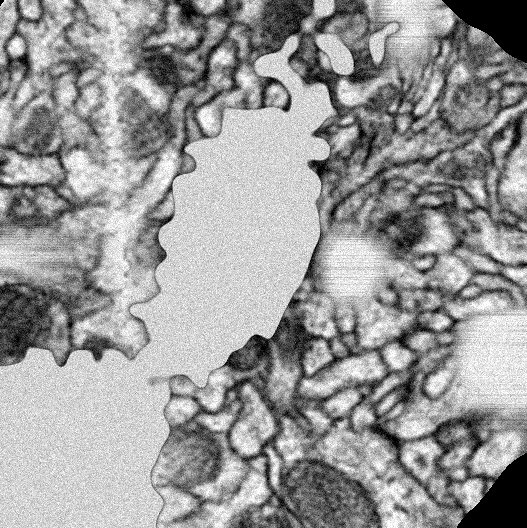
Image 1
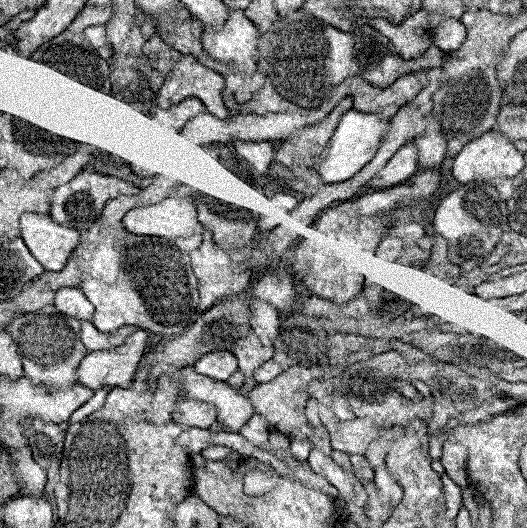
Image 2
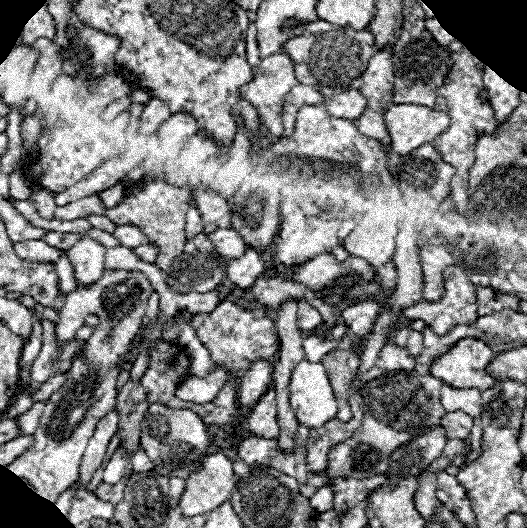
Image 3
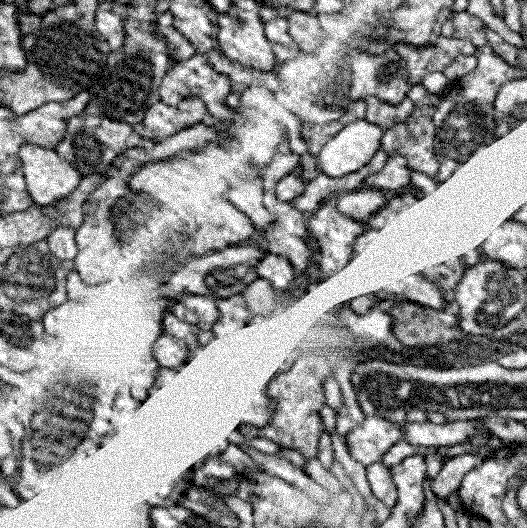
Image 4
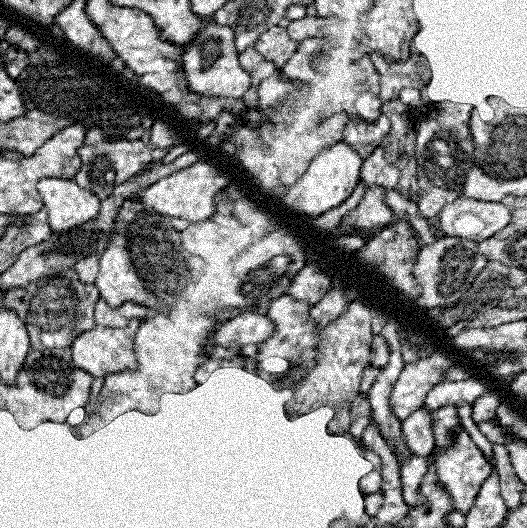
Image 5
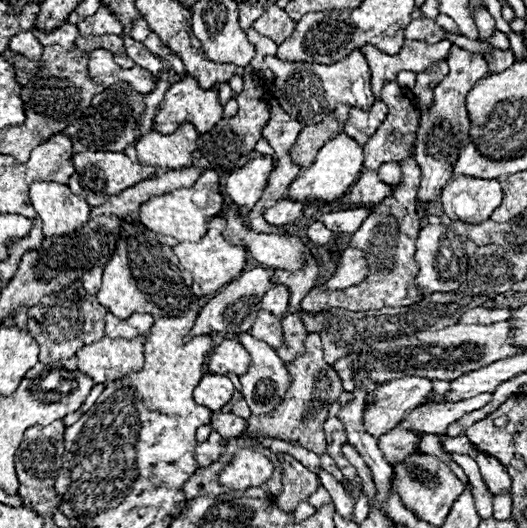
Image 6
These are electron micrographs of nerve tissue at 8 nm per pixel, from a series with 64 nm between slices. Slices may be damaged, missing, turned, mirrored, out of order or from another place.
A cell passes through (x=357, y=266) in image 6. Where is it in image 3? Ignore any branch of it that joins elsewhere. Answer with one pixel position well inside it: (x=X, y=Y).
(x=197, y=390)

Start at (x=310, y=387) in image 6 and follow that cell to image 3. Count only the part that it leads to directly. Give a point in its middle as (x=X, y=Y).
(x=157, y=211)

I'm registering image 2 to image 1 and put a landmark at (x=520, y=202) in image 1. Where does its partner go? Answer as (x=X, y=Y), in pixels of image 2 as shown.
(x=458, y=450)

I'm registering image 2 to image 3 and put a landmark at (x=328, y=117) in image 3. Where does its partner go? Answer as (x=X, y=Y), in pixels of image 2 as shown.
(x=96, y=309)

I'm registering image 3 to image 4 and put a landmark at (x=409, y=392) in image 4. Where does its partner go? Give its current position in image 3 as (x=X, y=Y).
(x=111, y=323)

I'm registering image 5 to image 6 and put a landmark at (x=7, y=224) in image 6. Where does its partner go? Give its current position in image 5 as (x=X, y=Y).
(x=13, y=221)

